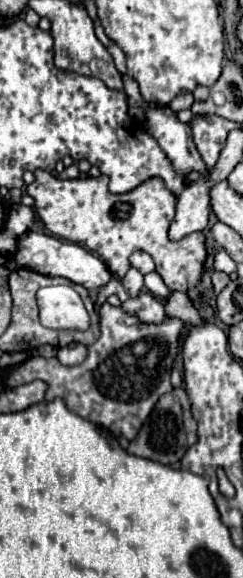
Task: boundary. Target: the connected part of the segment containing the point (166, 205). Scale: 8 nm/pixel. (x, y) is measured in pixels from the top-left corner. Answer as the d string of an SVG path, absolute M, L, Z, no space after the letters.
M38 169L34 175L36 175L36 181L26 187L26 193L34 197L36 213L44 221L46 229L50 233L54 233L56 237L62 237L66 241L84 245L86 249L98 253L108 263L110 271L116 273L118 277L126 275L128 257L130 257L132 251L146 251L154 259L156 271L160 273L160 277L164 279L164 283L172 291L176 291L176 289L178 291L192 291L194 287L200 285L204 263L206 263L206 257L208 257L206 237L204 237L204 233L190 233L180 241L170 241L168 227L170 227L170 219L174 217L176 195L166 187L166 183L160 177L150 177L148 181L138 185L136 189L116 195L116 193L108 191L108 181L110 179L106 175L78 177L78 179L58 179L58 177L50 175L48 171L42 171L42 169Z

